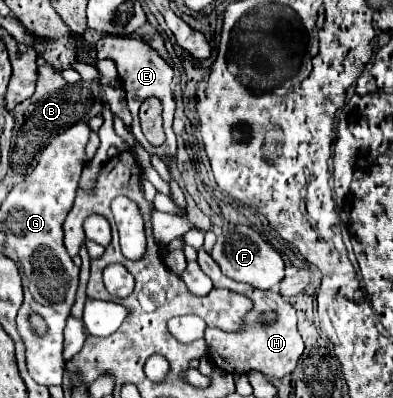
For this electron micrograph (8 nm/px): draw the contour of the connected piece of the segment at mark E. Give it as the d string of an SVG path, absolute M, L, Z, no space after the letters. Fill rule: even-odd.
M104 35L98 43L96 43L96 57L98 59L110 59L116 63L116 71L120 77L120 87L126 93L128 99L128 109L132 113L132 133L136 137L136 141L150 153L150 155L158 155L158 157L172 157L176 155L176 135L172 131L172 117L174 117L174 95L170 89L170 81L172 81L172 69L170 65L158 55L156 49L152 49L144 39L140 37L114 37L114 35ZM146 97L158 97L164 105L164 131L166 131L166 141L160 147L154 147L148 143L148 139L142 135L140 131L140 121L138 121L138 109L140 103Z

